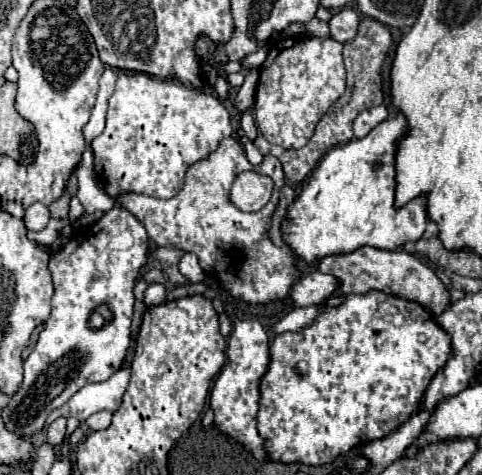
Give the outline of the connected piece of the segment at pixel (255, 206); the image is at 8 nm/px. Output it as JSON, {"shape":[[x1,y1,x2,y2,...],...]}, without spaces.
{"shape":[[256,172,240,174,230,188,230,202,242,212,256,212,268,204,272,194,272,180]]}

